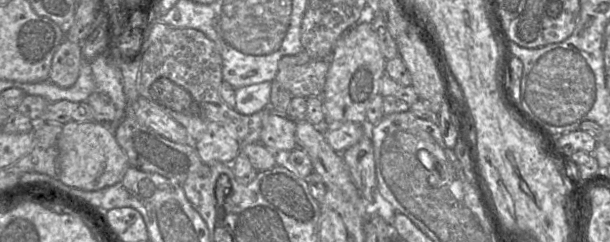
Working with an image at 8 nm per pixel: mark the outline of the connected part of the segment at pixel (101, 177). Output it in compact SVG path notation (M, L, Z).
M69 122L58 136L59 180L66 186L84 191L97 191L118 183L129 165L128 158L117 143L113 128L99 122Z

